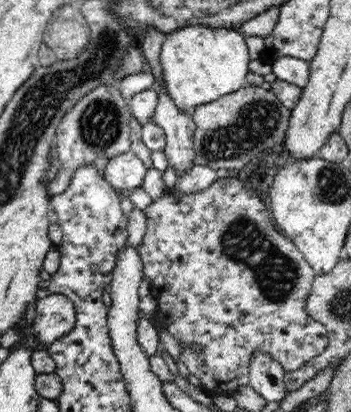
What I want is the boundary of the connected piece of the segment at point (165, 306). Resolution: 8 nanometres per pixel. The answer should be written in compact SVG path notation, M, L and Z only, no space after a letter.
M235 176L227 178L217 178L212 184L196 194L180 194L179 192L170 191L168 194L154 200L146 210L146 226L143 246L138 249L140 259L142 260L143 271L148 273L151 279L152 295L158 300L159 306L155 313L155 323L162 326L176 339L184 345L184 352L180 359L188 367L189 373L196 375L206 392L216 395L233 394L236 387L249 384L250 366L252 356L259 352L270 356L282 369L284 373L296 371L304 367L311 358L318 356L324 352L328 346L328 334L326 327L308 315L306 304L314 286L314 280L317 275L312 266L305 260L300 250L284 235L274 230L274 226L270 223L270 212L266 208L266 204L256 196L256 192L246 188L240 180Z

